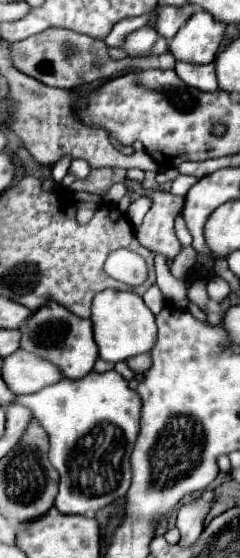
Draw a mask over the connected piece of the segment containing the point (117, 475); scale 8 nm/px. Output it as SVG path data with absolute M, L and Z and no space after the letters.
M88 372L80 380L60 380L40 392L28 396L16 396L16 404L32 410L34 418L50 432L50 462L60 472L60 492L54 506L62 514L90 514L106 504L124 498L130 488L130 452L140 432L142 404L138 394L128 388L128 382L116 372Z

